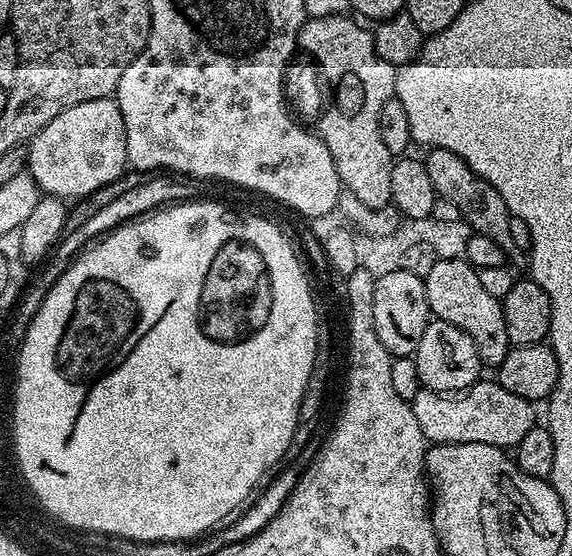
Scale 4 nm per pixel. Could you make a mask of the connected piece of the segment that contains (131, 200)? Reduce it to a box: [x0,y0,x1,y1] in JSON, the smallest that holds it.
[34,175,200,295]

